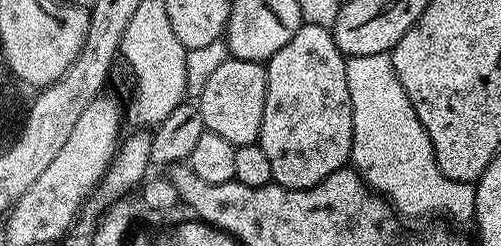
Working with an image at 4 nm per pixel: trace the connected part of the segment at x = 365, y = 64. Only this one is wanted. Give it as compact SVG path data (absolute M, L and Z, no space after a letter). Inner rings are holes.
M377 54L376 56L347 58L346 75L348 76L348 96L352 96L352 152L350 153L350 162L352 163L353 169L358 171L358 175L361 176L363 182L365 182L374 193L383 195L386 201L394 207L399 215L405 216L405 214L407 214L410 218L430 218L433 214L447 214L454 222L473 223L474 209L476 208L475 183L457 182L448 176L444 176L444 172L440 172L440 168L436 164L432 140L428 136L424 124L420 124L420 120L416 116L416 108L412 108L412 100L408 100L408 92L404 92L404 84L400 84L400 80L396 76L393 57L391 57L390 54Z

